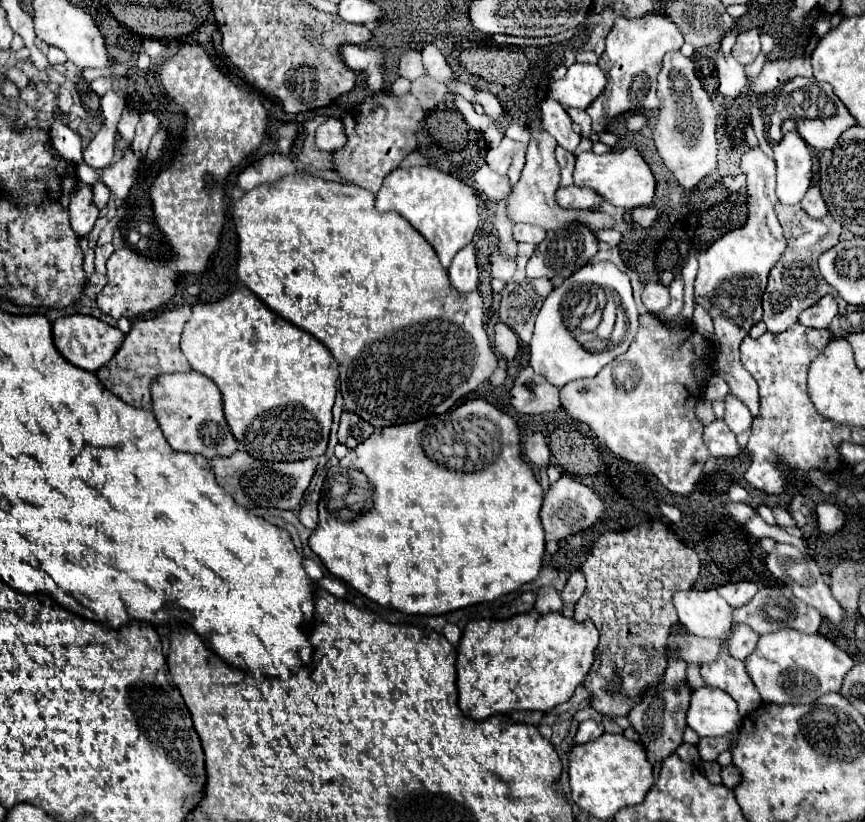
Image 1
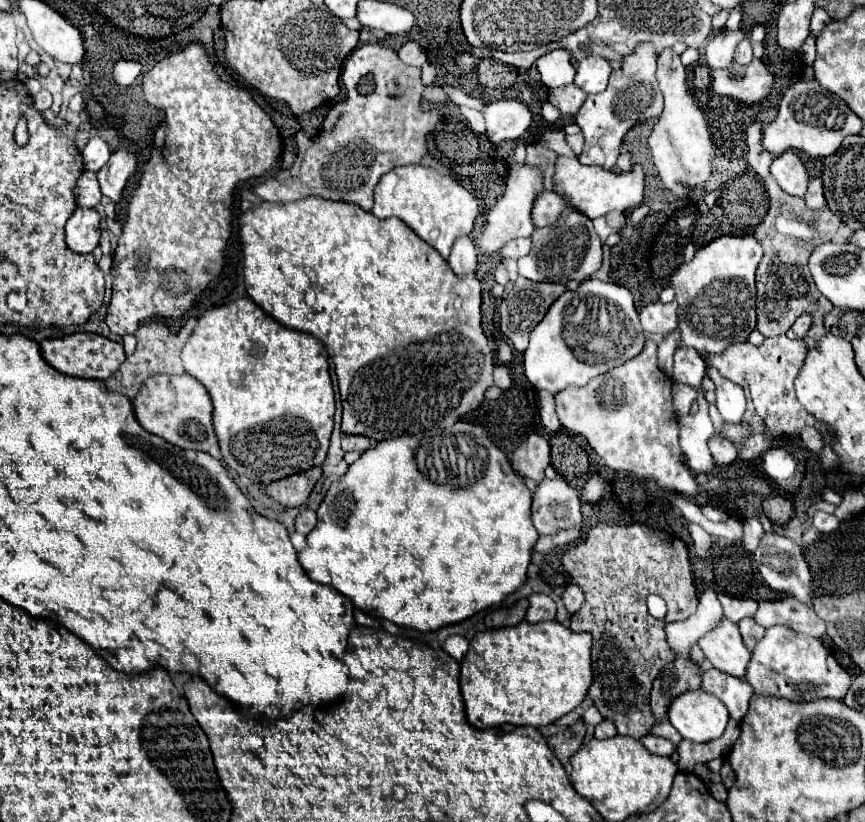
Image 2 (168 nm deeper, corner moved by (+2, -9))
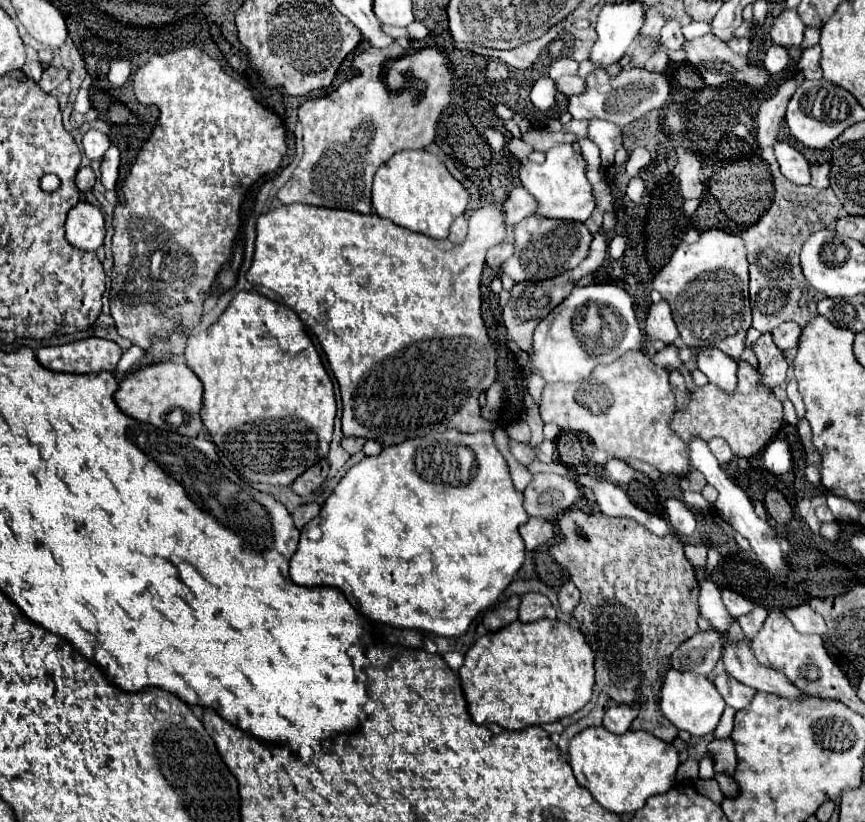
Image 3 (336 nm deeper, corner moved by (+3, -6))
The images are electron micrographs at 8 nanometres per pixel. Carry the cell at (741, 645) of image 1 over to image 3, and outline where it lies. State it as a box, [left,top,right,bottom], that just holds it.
[739,606,767,638]

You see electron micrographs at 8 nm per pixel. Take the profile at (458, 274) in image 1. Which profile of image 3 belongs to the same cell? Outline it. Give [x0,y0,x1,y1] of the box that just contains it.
[449,216,467,244]

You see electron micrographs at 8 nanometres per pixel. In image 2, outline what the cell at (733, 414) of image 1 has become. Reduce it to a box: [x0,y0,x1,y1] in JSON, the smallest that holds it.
[707,368,746,423]

